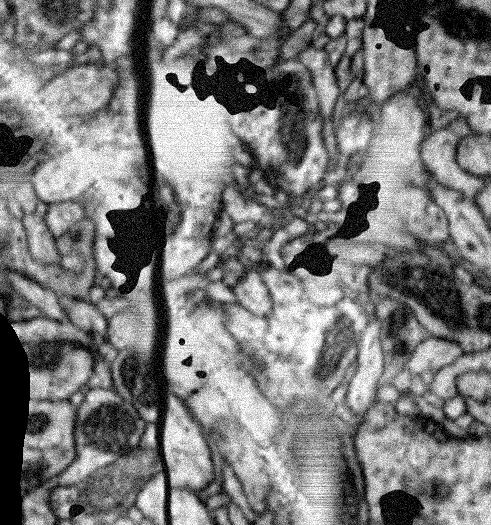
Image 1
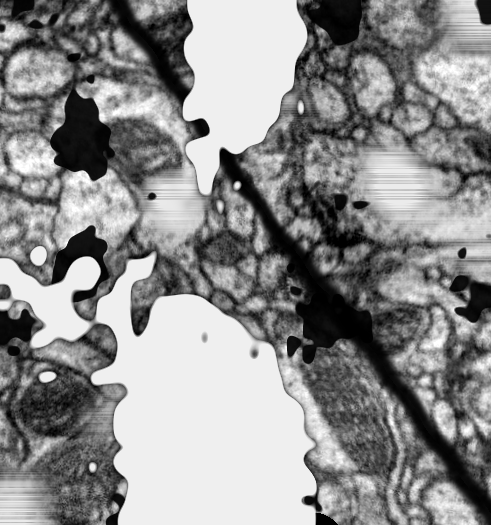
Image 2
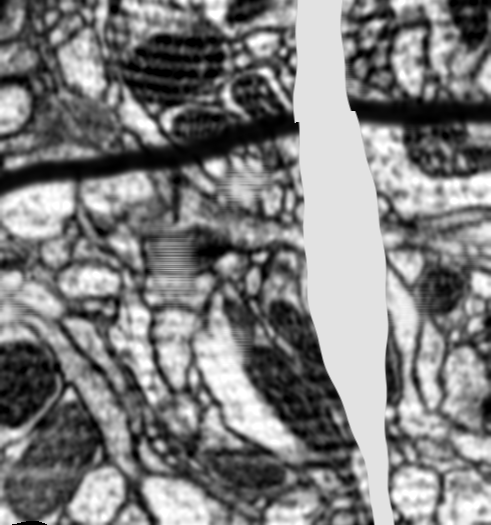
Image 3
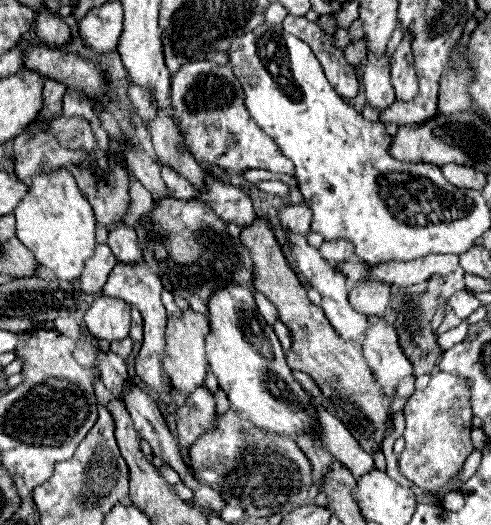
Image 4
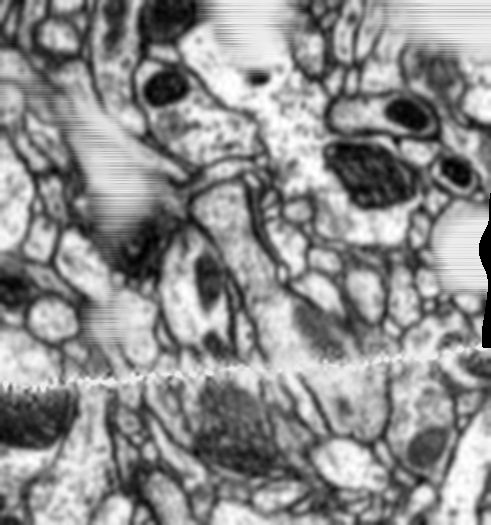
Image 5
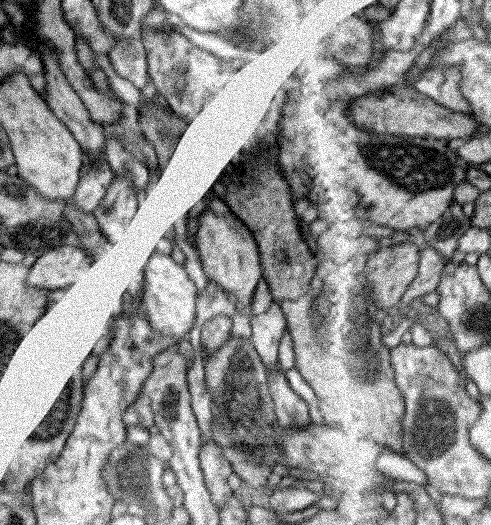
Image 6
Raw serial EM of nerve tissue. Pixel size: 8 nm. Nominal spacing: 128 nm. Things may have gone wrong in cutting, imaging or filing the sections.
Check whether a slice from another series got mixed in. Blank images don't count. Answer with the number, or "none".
none

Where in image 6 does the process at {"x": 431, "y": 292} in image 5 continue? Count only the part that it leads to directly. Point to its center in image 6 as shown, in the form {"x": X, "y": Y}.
{"x": 476, "y": 241}

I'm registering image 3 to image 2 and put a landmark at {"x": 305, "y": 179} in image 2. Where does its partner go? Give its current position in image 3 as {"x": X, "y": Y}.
{"x": 287, "y": 146}

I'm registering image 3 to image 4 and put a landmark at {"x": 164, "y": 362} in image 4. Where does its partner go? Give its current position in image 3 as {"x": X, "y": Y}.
{"x": 138, "y": 335}

